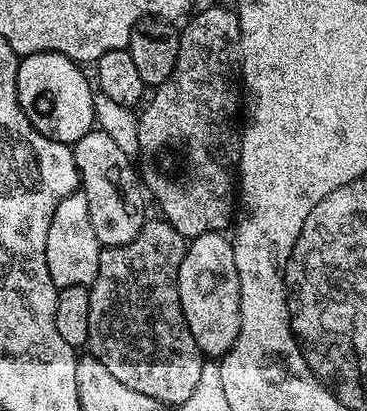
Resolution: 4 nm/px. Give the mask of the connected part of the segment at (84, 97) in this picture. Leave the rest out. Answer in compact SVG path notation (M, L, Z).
M40 51L34 55L26 55L18 62L17 65L17 96L19 97L19 105L23 109L23 113L31 121L31 125L41 135L46 135L48 139L54 139L56 143L64 143L66 145L72 145L78 143L81 138L85 136L89 131L94 130L95 116L93 114L93 96L95 94L94 88L91 86L91 79L84 75L82 68L78 64L74 63L72 59L68 59L66 55L60 55L54 51Z

